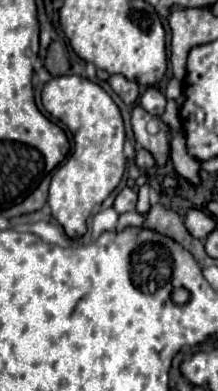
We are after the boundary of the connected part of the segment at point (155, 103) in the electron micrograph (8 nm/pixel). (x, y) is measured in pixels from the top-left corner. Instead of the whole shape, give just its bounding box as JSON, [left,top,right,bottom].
[140,87,166,115]

